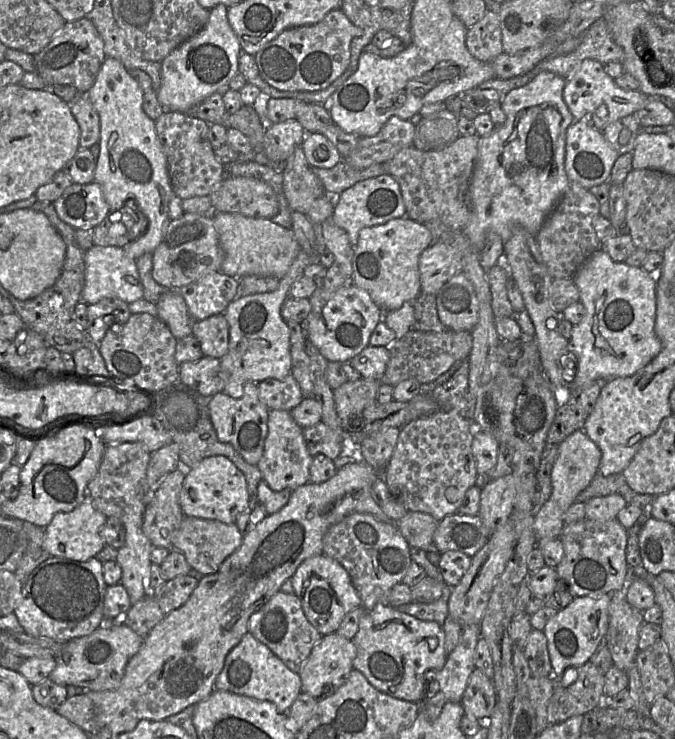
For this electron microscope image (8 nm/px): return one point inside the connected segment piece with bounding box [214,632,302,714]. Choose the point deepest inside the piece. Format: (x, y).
(251, 669)

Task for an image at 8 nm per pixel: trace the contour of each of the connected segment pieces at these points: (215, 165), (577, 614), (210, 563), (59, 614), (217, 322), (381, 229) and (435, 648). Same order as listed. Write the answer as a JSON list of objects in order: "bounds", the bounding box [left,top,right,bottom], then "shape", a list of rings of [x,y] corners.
[{"bounds":[155,111,226,200],"shape":[[[164,111],[155,120],[155,125],[157,137],[167,159],[174,195],[181,200],[195,196],[209,196],[226,175],[226,166],[216,158],[209,140],[209,124],[186,113]]]},{"bounds":[543,595,611,677],"shape":[[[611,595],[575,597],[568,606],[558,610],[548,621],[543,632],[547,639],[554,677],[560,677],[570,667],[580,667],[589,662],[599,645],[604,643],[608,629]]]},{"bounds":[172,515,243,576],"shape":[[[185,515],[173,534],[172,549],[182,552],[191,568],[206,576],[215,573],[222,562],[241,546],[242,541],[243,533],[236,523],[227,524]]]},{"bounds":[14,557,107,641],"shape":[[[50,557],[39,564],[23,584],[14,614],[24,631],[37,638],[55,641],[70,641],[91,634],[102,625],[103,605],[107,585],[103,579],[103,564],[95,557],[85,562],[72,561],[63,557]]]},{"bounds":[192,313,229,359],"shape":[[[224,313],[195,321],[192,334],[198,339],[204,356],[220,359],[227,353],[229,324]]]},{"bounds":[353,215,435,310],"shape":[[[407,215],[394,218],[382,225],[366,227],[361,230],[359,241],[354,247],[353,284],[366,290],[373,302],[383,310],[395,310],[405,302],[412,302],[421,292],[419,259],[422,252],[435,242],[431,231]]]},{"bounds":[353,605,448,703],"shape":[[[377,605],[367,610],[360,620],[359,630],[353,638],[357,648],[354,668],[361,671],[376,689],[398,699],[418,703],[427,689],[429,677],[440,671],[448,658],[445,647],[445,632],[436,621],[427,621],[403,613],[391,605]]]}]

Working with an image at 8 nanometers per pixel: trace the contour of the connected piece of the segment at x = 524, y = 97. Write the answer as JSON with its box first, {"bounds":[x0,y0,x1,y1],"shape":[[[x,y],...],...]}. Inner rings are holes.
{"bounds":[464,72,574,252],"shape":[[[541,72],[526,85],[503,95],[502,109],[506,121],[495,126],[478,144],[478,158],[469,188],[470,220],[464,229],[473,248],[481,252],[489,231],[497,233],[506,243],[516,231],[525,229],[535,235],[568,190],[570,181],[565,170],[565,147],[568,128],[574,117],[563,99],[567,79],[552,72]]]}

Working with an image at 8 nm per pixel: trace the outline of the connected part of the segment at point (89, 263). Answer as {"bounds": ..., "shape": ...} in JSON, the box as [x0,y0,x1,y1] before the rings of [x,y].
{"bounds":[81,246,143,304],"shape":[[[92,246],[84,252],[85,283],[81,301],[95,304],[105,298],[118,298],[130,304],[143,298],[143,286],[138,273],[136,260],[130,258],[116,246]]]}

